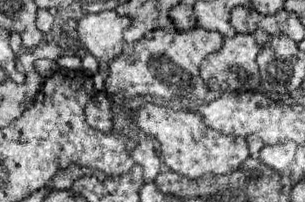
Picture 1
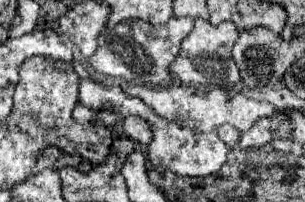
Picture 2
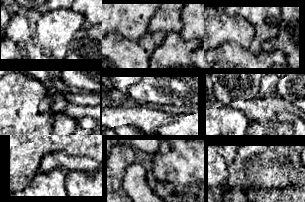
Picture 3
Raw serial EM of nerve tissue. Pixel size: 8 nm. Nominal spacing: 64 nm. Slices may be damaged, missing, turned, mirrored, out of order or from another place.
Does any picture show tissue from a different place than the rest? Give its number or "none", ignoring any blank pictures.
none

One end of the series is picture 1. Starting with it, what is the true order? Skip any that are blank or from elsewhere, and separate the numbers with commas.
1, 2, 3

